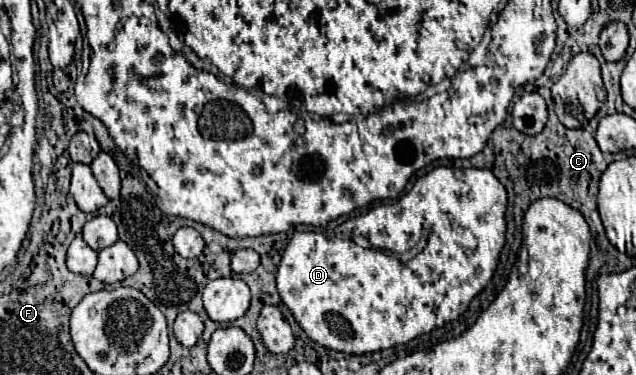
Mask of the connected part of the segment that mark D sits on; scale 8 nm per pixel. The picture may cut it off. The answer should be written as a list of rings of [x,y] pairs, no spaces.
[[[437,167],[431,173],[427,173],[421,179],[417,179],[413,189],[407,195],[403,195],[399,201],[373,207],[365,215],[359,215],[355,219],[345,221],[329,237],[325,237],[323,233],[317,233],[317,231],[295,231],[291,241],[289,241],[289,245],[285,247],[283,259],[281,259],[279,269],[277,269],[279,295],[281,295],[283,303],[291,309],[291,313],[295,315],[295,321],[301,325],[301,329],[315,343],[319,343],[323,347],[329,347],[329,349],[335,349],[335,351],[343,351],[343,353],[361,355],[361,353],[373,353],[373,351],[389,349],[393,345],[407,343],[407,341],[415,339],[417,335],[429,333],[429,331],[433,331],[437,327],[443,327],[447,321],[457,319],[469,307],[469,301],[489,283],[489,279],[495,273],[495,267],[497,267],[497,261],[499,261],[499,253],[501,253],[503,243],[505,243],[505,205],[507,205],[507,191],[499,183],[499,179],[491,173],[491,169]]]

